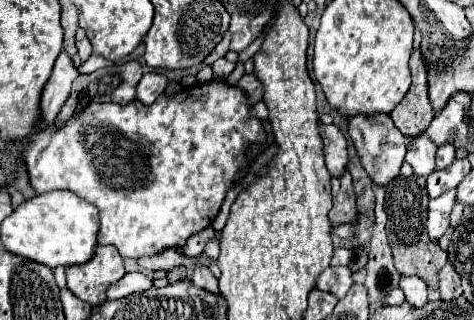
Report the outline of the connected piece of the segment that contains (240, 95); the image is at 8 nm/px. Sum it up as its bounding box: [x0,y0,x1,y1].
[23,78,267,258]

